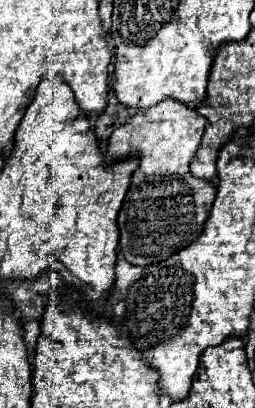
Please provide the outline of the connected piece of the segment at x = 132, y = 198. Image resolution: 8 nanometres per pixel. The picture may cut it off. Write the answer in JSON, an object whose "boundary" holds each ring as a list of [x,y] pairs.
{"boundary":[[[163,99],[161,103],[157,103],[149,109],[135,111],[133,117],[129,117],[123,125],[119,125],[111,133],[107,153],[105,153],[107,161],[127,159],[127,157],[131,157],[131,153],[139,153],[139,157],[141,157],[139,167],[135,169],[135,173],[131,177],[129,191],[125,195],[123,207],[117,217],[119,231],[121,231],[119,251],[131,265],[145,267],[151,263],[159,263],[159,261],[171,257],[173,253],[181,251],[183,247],[187,247],[201,235],[203,225],[209,217],[211,203],[215,199],[215,183],[207,181],[207,179],[195,179],[189,171],[189,161],[193,159],[193,155],[201,143],[205,121],[207,119],[203,115],[197,115],[197,107],[185,105],[177,99]]]}

